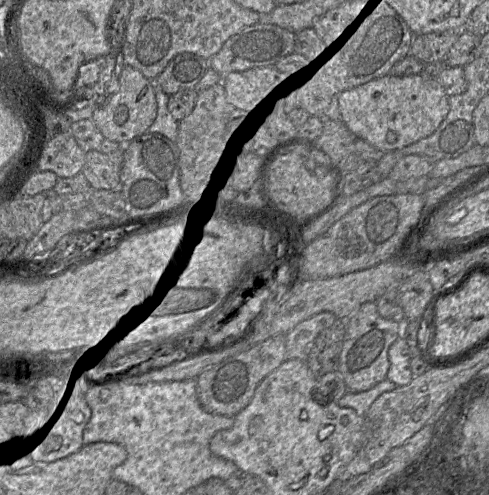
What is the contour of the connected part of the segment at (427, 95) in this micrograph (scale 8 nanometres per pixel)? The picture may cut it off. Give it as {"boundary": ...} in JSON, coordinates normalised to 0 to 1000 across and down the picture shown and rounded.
{"boundary":[[[791,149],[703,184],[697,216],[701,242],[728,279],[798,307],[885,271],[918,226],[918,194],[896,160]]]}

